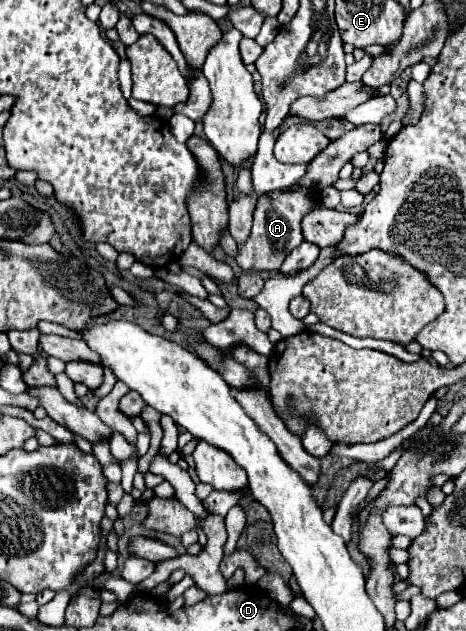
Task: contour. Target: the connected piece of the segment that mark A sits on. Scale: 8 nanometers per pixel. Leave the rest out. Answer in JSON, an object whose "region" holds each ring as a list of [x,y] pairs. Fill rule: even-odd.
{"region":[[[297,188],[297,190],[273,190],[257,196],[257,208],[253,218],[253,230],[245,244],[239,246],[237,264],[247,272],[263,272],[263,270],[279,270],[287,254],[303,242],[301,234],[301,218],[307,212],[321,208],[313,190]]]}

